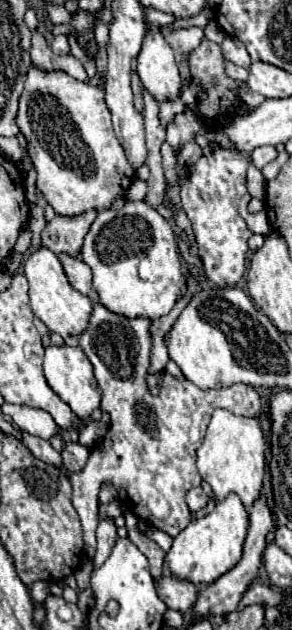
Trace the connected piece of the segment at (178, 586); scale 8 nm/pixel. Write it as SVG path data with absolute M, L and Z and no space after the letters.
M161 576L157 582L159 598L173 610L187 612L197 600L197 588L189 580L179 580L175 576Z

